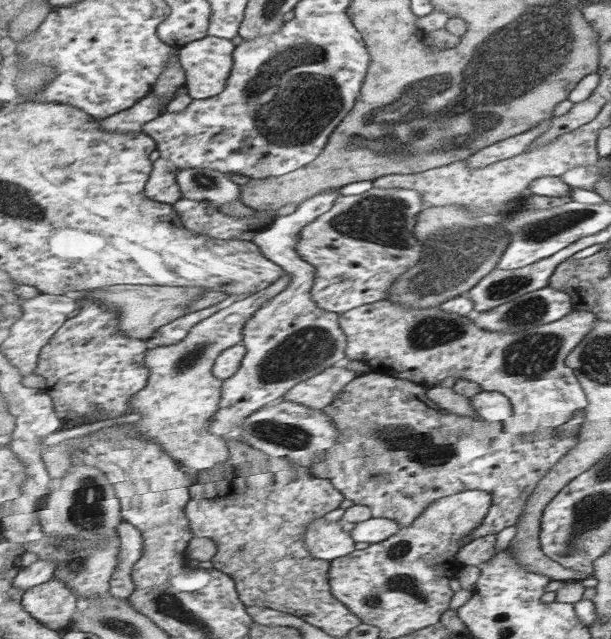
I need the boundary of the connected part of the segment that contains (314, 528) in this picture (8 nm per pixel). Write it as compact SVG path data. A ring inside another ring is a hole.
M326 518L310 522L306 530L306 543L313 558L333 561L356 551L356 542L350 536L350 531L342 528L342 523L330 522Z

